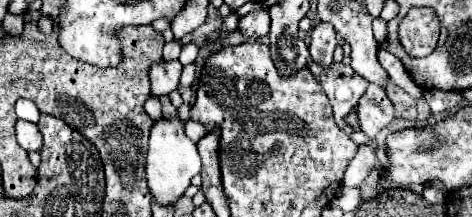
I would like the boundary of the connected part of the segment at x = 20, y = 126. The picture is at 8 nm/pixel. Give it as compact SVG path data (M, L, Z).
M18 120L16 122L16 136L18 136L18 144L28 152L42 148L42 134L40 134L38 126L32 122Z

